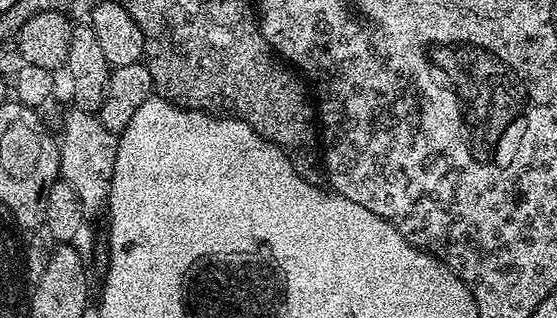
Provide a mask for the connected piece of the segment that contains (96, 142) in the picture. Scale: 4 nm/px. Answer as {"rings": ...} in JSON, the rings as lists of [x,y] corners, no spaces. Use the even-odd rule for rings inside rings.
{"rings":[[[76,107],[70,111],[63,124],[63,136],[61,132],[59,140],[59,174],[65,182],[69,182],[69,186],[73,186],[73,190],[77,190],[77,198],[81,198],[84,209],[91,213],[98,208],[102,209],[107,203],[119,137],[116,133],[105,130],[96,113]]]}

